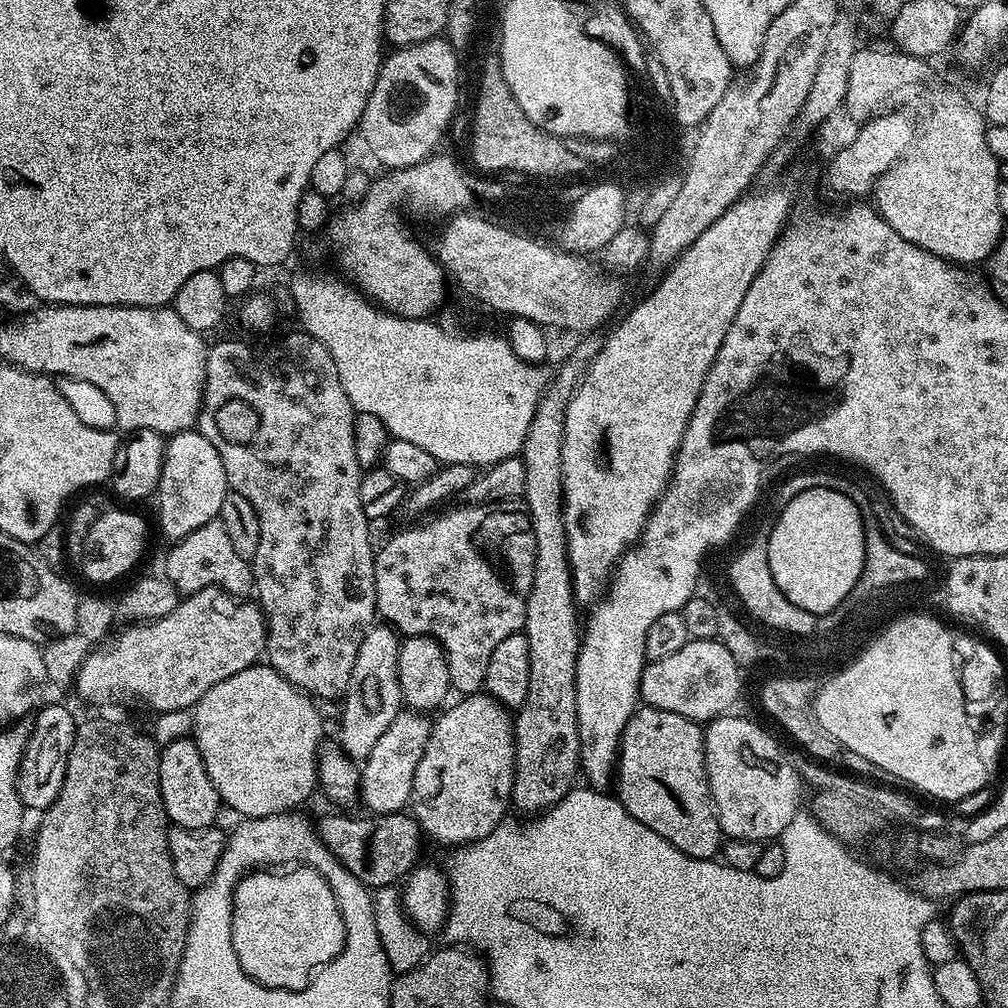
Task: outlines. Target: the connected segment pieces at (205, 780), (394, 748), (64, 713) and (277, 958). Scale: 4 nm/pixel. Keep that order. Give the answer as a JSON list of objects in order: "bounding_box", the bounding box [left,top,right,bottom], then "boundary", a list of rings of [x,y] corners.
[{"bounding_box":[158,739,222,832],"boundary":[[[195,739],[170,742],[160,748],[158,782],[164,809],[175,827],[201,832],[203,828],[211,828],[217,823],[216,815],[222,812],[222,801],[218,790],[214,790],[214,782],[210,782],[210,774],[206,774]]]},{"bounding_box":[361,710,431,815],"boundary":[[[401,710],[390,727],[378,738],[361,765],[361,803],[373,815],[403,811],[412,797],[412,782],[418,763],[422,760],[431,732],[431,719],[414,710]]]},{"bounding_box":[16,704,78,810],"boundary":[[[48,704],[44,709],[42,708],[35,713],[32,733],[28,739],[16,779],[16,789],[20,795],[20,801],[28,810],[32,810],[32,808],[43,810],[54,802],[54,798],[58,798],[58,790],[62,790],[66,762],[70,750],[74,746],[78,727],[78,720],[72,717],[70,709],[63,708],[60,704]]]},{"bounding_box":[234,872,342,989],"boundary":[[[296,872],[296,876],[273,879],[262,886],[240,885],[240,896],[236,896],[234,910],[234,954],[238,954],[238,960],[244,960],[244,968],[252,972],[252,980],[268,980],[268,984],[288,984],[288,988],[300,989],[304,980],[312,980],[312,977],[334,958],[340,946],[342,929],[337,909],[336,899],[330,886],[326,886],[326,880],[320,874],[312,876],[312,872]]]}]

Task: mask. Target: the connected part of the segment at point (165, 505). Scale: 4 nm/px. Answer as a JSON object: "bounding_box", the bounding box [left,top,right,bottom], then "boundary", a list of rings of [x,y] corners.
{"bounding_box":[158,431,229,541],"boundary":[[[200,431],[177,432],[167,437],[158,497],[160,528],[169,536],[169,541],[181,540],[198,526],[217,519],[229,491],[226,470],[222,470],[222,458],[218,458],[218,450],[206,442]]]}

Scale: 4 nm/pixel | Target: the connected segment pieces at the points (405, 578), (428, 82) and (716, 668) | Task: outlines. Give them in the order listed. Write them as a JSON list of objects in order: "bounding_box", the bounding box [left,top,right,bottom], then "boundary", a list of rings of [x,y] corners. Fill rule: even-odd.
[{"bounding_box":[374,503,536,694],"boundary":[[[465,503],[464,508],[452,508],[425,524],[416,522],[413,528],[392,536],[384,545],[379,545],[376,552],[376,565],[374,566],[374,590],[376,591],[376,610],[379,619],[387,624],[389,628],[395,628],[401,637],[405,636],[432,636],[440,643],[446,654],[446,662],[450,670],[452,688],[460,691],[460,694],[476,694],[484,687],[484,675],[486,666],[490,666],[490,654],[510,634],[524,631],[526,622],[526,602],[534,582],[534,558],[536,557],[536,543],[534,542],[534,530],[532,520],[528,517],[523,507],[506,504],[469,504]]]},{"bounding_box":[358,38,460,170],"boundary":[[[437,38],[434,40],[427,40],[426,42],[418,42],[412,44],[409,48],[396,48],[392,53],[383,57],[380,73],[374,82],[374,90],[370,94],[370,98],[366,102],[366,110],[362,114],[358,125],[358,136],[364,139],[364,144],[368,147],[368,152],[380,164],[385,164],[385,169],[391,170],[393,168],[408,168],[411,164],[417,164],[423,160],[427,160],[429,156],[437,151],[436,143],[444,136],[444,131],[448,128],[448,123],[452,120],[452,115],[456,112],[456,99],[460,96],[460,64],[456,61],[457,49],[453,47],[447,39]]]},{"bounding_box":[640,638,742,722],"boundary":[[[689,638],[686,646],[667,658],[648,660],[644,672],[640,675],[640,700],[649,708],[670,710],[670,714],[682,714],[682,718],[690,718],[697,722],[707,722],[725,715],[728,708],[740,696],[740,675],[742,669],[738,662],[734,662],[734,654],[726,650],[726,646],[719,640],[693,640]]]}]

